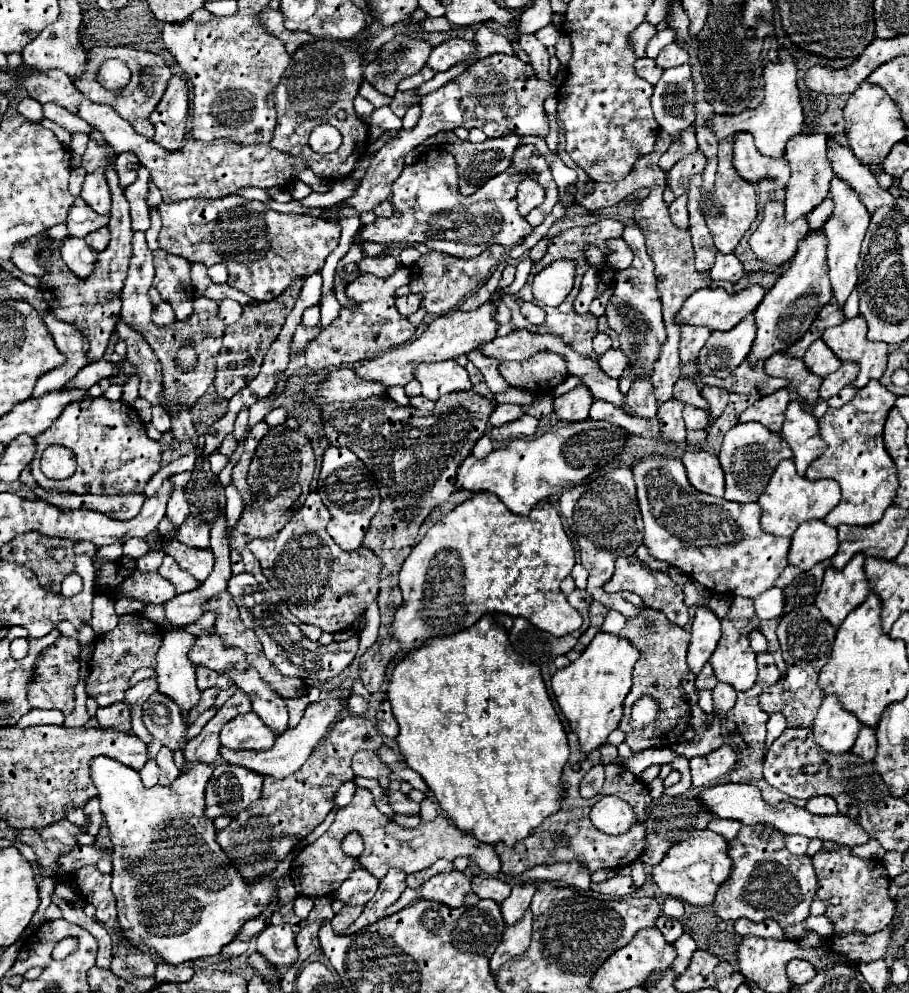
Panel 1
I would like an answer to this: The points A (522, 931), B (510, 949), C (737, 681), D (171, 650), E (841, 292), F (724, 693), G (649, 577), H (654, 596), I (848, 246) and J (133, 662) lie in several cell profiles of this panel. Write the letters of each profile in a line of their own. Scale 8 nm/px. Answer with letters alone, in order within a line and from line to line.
A B
C
D
E I
F
G H
J

